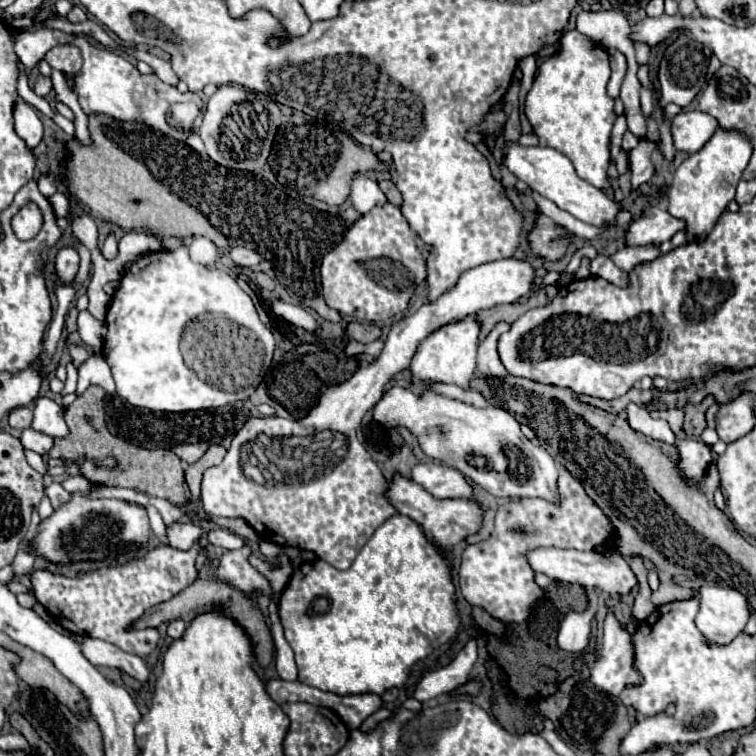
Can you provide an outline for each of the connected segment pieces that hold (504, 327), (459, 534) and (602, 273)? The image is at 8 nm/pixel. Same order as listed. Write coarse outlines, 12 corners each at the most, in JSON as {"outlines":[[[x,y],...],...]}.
{"outlines":[[[498,323],[478,347],[476,375],[506,377],[496,345],[508,323]],[[396,477],[392,505],[446,551],[478,533],[484,509],[474,499],[430,497]],[[608,256],[590,263],[592,276],[601,277],[621,288],[629,276]]]}

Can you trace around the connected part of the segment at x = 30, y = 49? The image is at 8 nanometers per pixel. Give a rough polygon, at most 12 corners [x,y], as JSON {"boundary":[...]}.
{"boundary":[[54,29],[14,31],[14,51],[32,71],[48,49],[74,35]]}

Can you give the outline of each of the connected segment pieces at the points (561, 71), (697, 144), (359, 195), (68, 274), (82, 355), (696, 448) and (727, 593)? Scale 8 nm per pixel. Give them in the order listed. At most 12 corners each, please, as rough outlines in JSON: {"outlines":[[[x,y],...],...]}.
{"outlines":[[[576,29],[526,97],[540,145],[608,189],[608,53]],[[682,111],[672,119],[674,147],[700,151],[718,129],[702,111]],[[354,173],[350,199],[358,213],[384,205],[378,183]],[[74,247],[56,253],[56,273],[62,283],[74,281],[80,257]],[[70,345],[72,365],[76,369],[90,357],[80,345]],[[678,439],[678,469],[696,485],[712,463],[704,441]],[[700,587],[696,625],[728,645],[748,623],[748,601],[724,587]]]}

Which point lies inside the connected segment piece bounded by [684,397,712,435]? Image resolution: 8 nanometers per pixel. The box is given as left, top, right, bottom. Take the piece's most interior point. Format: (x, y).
(694, 418)

